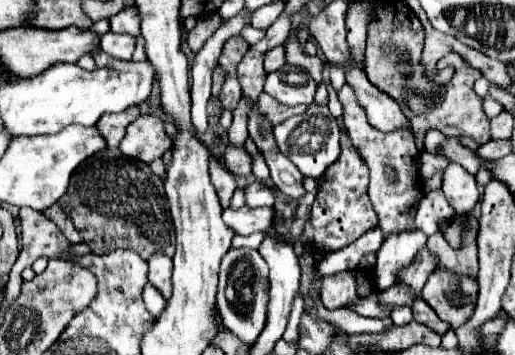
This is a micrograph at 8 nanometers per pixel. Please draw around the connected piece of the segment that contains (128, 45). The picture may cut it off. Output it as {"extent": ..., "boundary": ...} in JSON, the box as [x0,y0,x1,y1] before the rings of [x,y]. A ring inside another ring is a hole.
{"extent":[100,32,136,60],"boundary":[[[106,32],[102,36],[100,48],[114,58],[122,58],[122,60],[130,60],[132,52],[134,52],[134,44],[136,38],[130,34],[114,34],[114,32]]]}

